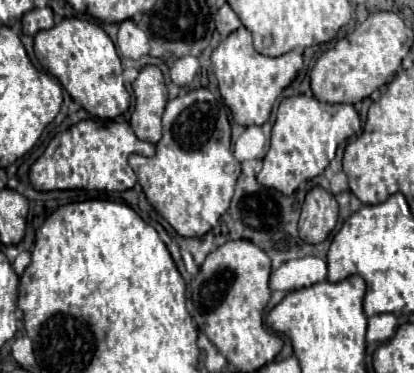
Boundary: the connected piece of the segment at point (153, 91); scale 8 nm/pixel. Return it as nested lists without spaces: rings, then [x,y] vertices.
[[[146,65],[132,83],[132,89],[135,104],[130,123],[136,137],[148,143],[158,143],[162,137],[162,113],[168,103],[168,89],[162,71],[154,65]]]

